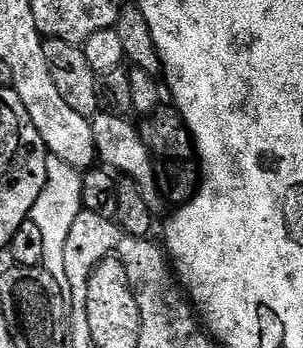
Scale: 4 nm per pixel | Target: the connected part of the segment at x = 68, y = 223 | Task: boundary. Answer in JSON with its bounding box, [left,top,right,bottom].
[31,156,83,296]

